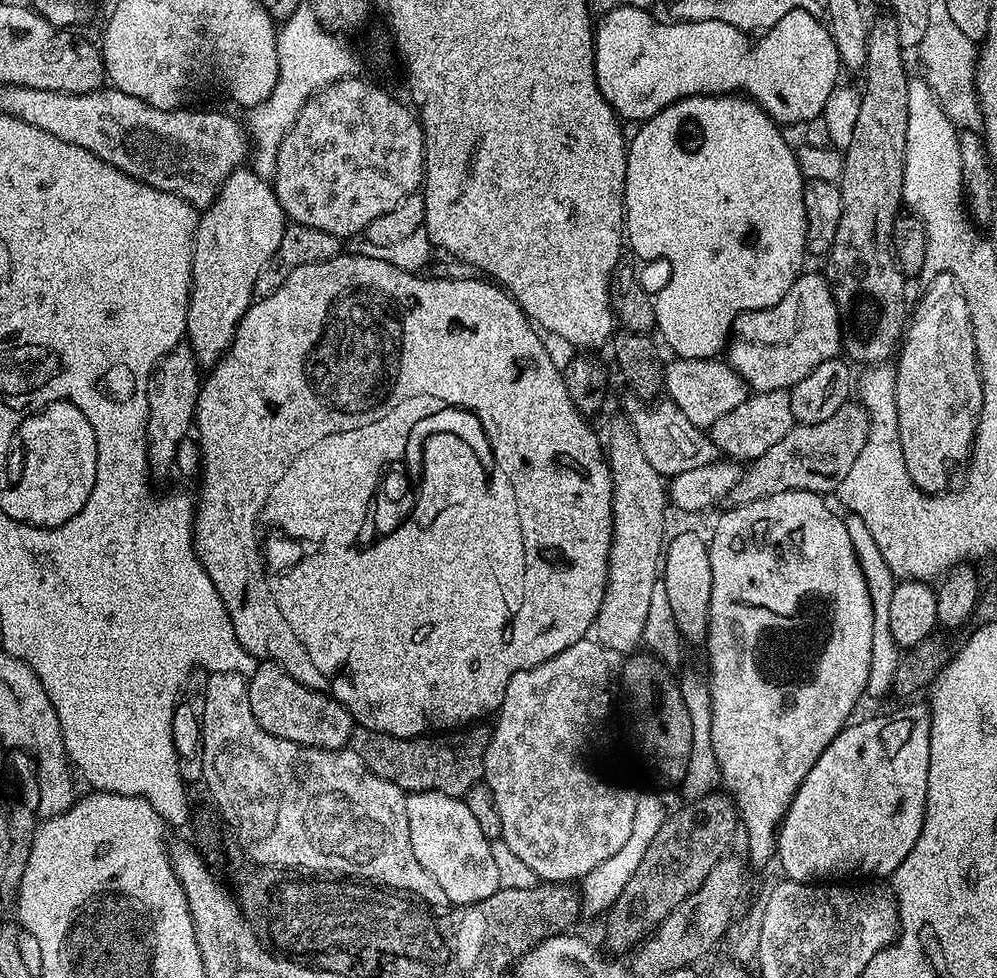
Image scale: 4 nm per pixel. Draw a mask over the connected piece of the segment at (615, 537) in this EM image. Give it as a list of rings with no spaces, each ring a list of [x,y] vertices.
[[[619,418],[612,424],[606,436],[606,459],[612,475],[612,541],[608,555],[608,581],[602,598],[602,606],[596,615],[594,636],[603,644],[609,653],[628,652],[632,654],[641,647],[646,618],[649,613],[650,597],[654,584],[662,572],[662,557],[666,547],[664,536],[664,511],[670,508],[668,489],[665,477],[650,466],[646,454],[642,454],[642,446],[638,446],[638,438],[627,419]]]

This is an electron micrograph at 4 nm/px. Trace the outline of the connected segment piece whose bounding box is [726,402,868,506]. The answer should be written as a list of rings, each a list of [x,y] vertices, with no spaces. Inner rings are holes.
[[[859,402],[838,406],[838,410],[834,410],[834,414],[830,414],[830,418],[825,418],[822,422],[796,424],[790,434],[782,438],[782,442],[774,442],[774,446],[770,446],[766,454],[751,461],[741,471],[740,480],[727,494],[727,503],[732,506],[749,504],[762,498],[770,498],[770,494],[782,494],[790,490],[835,493],[846,474],[850,474],[862,446],[866,446],[867,437],[868,412]]]

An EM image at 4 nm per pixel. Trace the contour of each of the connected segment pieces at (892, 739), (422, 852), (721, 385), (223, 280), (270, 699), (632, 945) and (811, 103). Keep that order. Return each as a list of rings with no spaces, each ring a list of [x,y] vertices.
[[[916,702],[905,703],[905,708],[889,716],[849,723],[822,750],[822,758],[814,762],[802,786],[796,788],[788,812],[780,821],[776,856],[787,879],[824,882],[829,878],[888,878],[902,866],[906,854],[914,850],[926,814],[932,710],[927,703],[912,703]]]
[[[413,792],[406,802],[406,818],[410,821],[410,846],[414,850],[414,858],[418,858],[418,862],[432,875],[434,882],[442,886],[442,894],[446,894],[449,905],[473,904],[482,898],[490,898],[490,894],[500,889],[492,845],[486,835],[482,834],[478,820],[470,814],[464,798],[447,796],[441,792]]]
[[[672,358],[664,366],[664,392],[667,399],[672,400],[690,422],[694,422],[694,426],[708,430],[718,418],[722,418],[722,414],[734,410],[734,406],[742,406],[750,389],[731,364],[723,359]]]
[[[241,166],[224,180],[211,204],[199,213],[196,221],[196,239],[192,241],[192,289],[188,291],[188,331],[187,347],[196,356],[201,366],[215,365],[216,361],[227,352],[232,345],[232,336],[246,310],[254,303],[252,291],[254,282],[262,266],[270,262],[270,254],[278,250],[278,242],[282,242],[282,234],[286,227],[286,217],[278,202],[273,185],[268,184],[248,166]]]
[[[257,663],[254,674],[247,677],[247,682],[250,710],[254,710],[254,718],[258,718],[258,726],[262,726],[262,730],[266,730],[283,740],[298,742],[311,748],[325,748],[326,750],[343,749],[351,741],[354,727],[351,714],[334,697],[321,692],[319,687],[309,686],[303,680],[294,679],[282,664]]]
[[[713,790],[704,795],[688,800],[689,804],[684,804],[676,813],[665,815],[662,826],[658,834],[646,846],[642,858],[638,862],[638,870],[626,882],[622,894],[606,913],[608,921],[604,924],[604,940],[608,943],[607,951],[631,953],[649,934],[655,932],[656,927],[674,911],[684,899],[702,882],[706,882],[706,874],[714,870],[714,866],[729,851],[732,839],[738,836],[738,825],[740,824],[740,814],[736,810],[736,801],[724,790]]]
[[[624,4],[617,12],[608,12],[601,20],[599,17],[595,21],[592,49],[596,63],[596,85],[621,121],[649,120],[666,106],[685,100],[687,96],[736,93],[753,100],[771,120],[781,126],[803,126],[810,120],[823,117],[826,98],[830,98],[834,85],[839,81],[836,79],[842,73],[838,46],[823,19],[802,10],[790,10],[786,18],[779,20],[759,37],[761,40],[757,44],[752,44],[751,35],[726,22],[681,20],[671,23],[655,20],[646,9],[635,8],[632,4]]]

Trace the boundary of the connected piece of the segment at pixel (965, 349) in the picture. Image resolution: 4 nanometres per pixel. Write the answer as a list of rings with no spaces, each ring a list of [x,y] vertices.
[[[940,272],[938,275],[931,277],[927,281],[928,289],[924,292],[924,297],[920,301],[915,301],[914,307],[910,312],[910,319],[906,324],[906,335],[903,337],[902,343],[898,348],[898,355],[894,360],[896,369],[896,385],[894,386],[894,402],[898,406],[898,438],[902,442],[902,458],[906,462],[906,470],[910,474],[910,478],[916,483],[923,492],[929,494],[940,494],[949,487],[948,479],[952,476],[952,471],[956,467],[963,465],[969,459],[970,449],[973,440],[976,438],[976,420],[968,413],[968,387],[972,383],[975,385],[978,380],[978,365],[976,363],[976,339],[972,333],[972,311],[964,297],[964,291],[956,277],[951,272]]]

